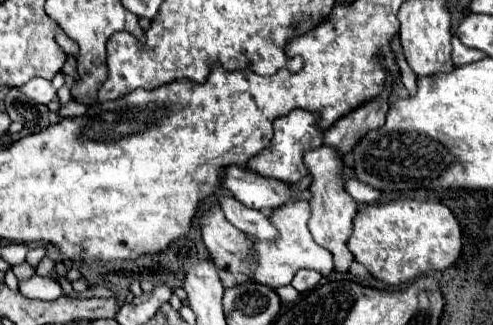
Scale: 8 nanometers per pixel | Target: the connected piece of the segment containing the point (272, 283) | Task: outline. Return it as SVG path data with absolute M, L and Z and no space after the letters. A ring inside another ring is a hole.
M290 198L286 204L272 208L272 214L268 218L270 224L278 230L276 240L260 240L256 236L246 234L248 240L252 242L252 250L256 254L256 262L254 262L256 266L252 266L252 272L250 272L250 278L254 282L266 284L270 288L280 288L284 284L290 284L296 270L300 270L300 268L312 268L312 270L320 272L322 276L332 274L332 270L334 270L332 252L314 242L314 238L308 230L308 218L310 218L308 200Z

